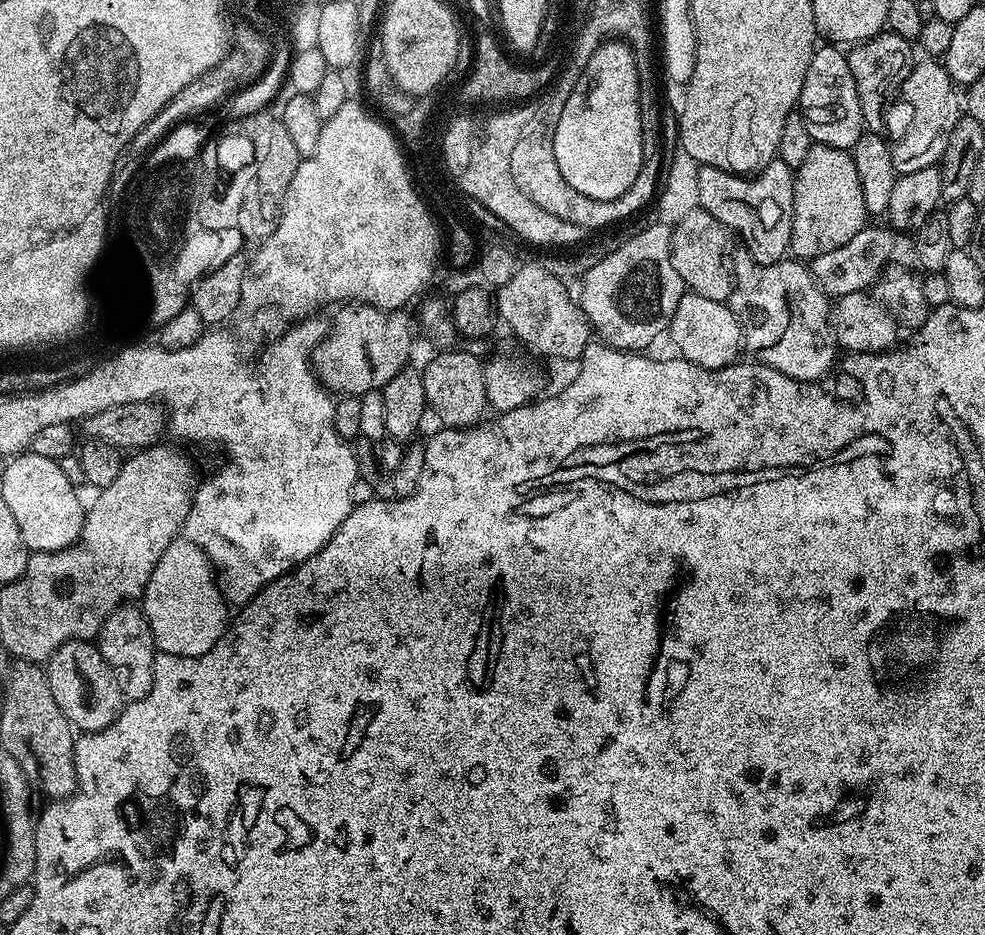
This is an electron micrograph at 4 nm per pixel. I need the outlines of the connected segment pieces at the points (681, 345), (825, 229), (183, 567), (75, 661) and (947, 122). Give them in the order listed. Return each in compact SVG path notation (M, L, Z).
M689 291L678 302L678 310L674 310L674 318L670 325L670 337L676 343L681 357L694 362L703 368L727 368L737 363L739 352L742 352L744 330L740 319L732 313L727 303L702 298L697 292Z
M813 143L810 154L806 154L806 162L794 172L791 255L801 262L811 262L818 254L830 254L830 250L846 246L869 220L866 202L862 202L858 166L854 166L851 151Z
M177 538L162 550L162 558L158 558L142 597L142 611L157 653L175 656L206 654L229 627L230 612L228 616L227 610L214 579L213 565L199 547L186 538Z
M67 640L48 661L46 671L50 694L58 702L58 710L77 733L101 732L115 722L122 707L122 697L112 667L102 658L99 647L86 640Z
M936 58L923 59L913 63L910 78L906 78L902 89L902 97L912 107L912 121L904 137L891 145L894 170L902 176L941 163L946 142L950 142L950 134L954 134L954 126L958 126L962 115L961 89L952 81L943 63Z

